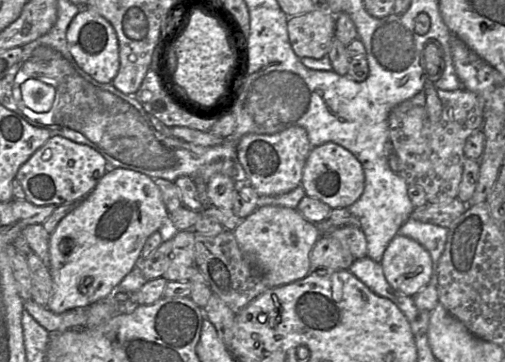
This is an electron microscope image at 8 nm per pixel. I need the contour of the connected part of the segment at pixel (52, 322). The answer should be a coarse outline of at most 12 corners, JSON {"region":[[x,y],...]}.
{"region":[[24,301],[24,308],[50,334],[86,327],[87,308],[57,314]]}

